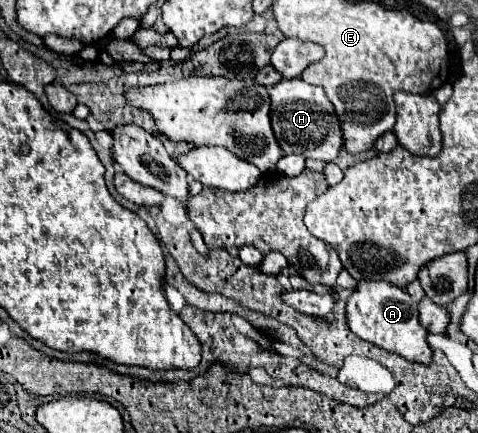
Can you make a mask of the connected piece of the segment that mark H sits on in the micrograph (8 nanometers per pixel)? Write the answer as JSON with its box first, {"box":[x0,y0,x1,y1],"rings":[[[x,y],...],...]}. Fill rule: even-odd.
{"box":[269,78,341,162],"rings":[[[299,78],[281,80],[269,90],[269,98],[271,128],[283,154],[301,154],[323,162],[337,158],[341,150],[341,130],[337,126],[337,116],[333,116],[333,104],[329,104],[321,86],[305,84]]]}

